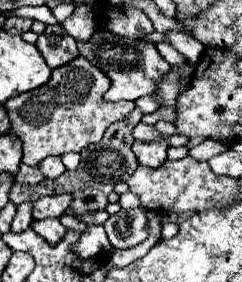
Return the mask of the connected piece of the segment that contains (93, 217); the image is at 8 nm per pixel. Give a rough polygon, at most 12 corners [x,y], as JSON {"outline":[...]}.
{"outline":[[87,211],[77,219],[87,227],[103,225],[107,211]]}

